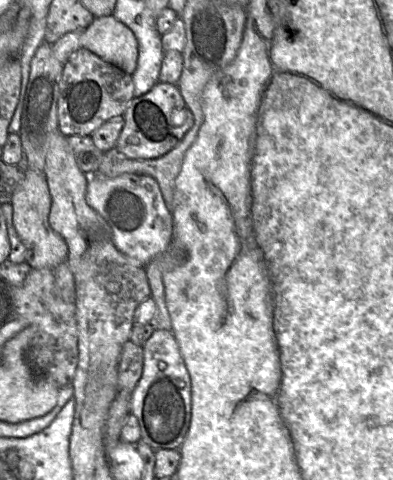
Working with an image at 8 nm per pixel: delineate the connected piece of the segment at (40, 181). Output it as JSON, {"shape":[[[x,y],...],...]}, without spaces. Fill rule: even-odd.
{"shape":[[[22,165],[24,170],[24,178],[16,187],[12,194],[13,206],[13,224],[17,231],[19,238],[26,248],[25,262],[33,269],[51,268],[55,269],[60,263],[66,260],[68,247],[64,239],[55,232],[49,224],[49,213],[51,208],[51,195],[44,173],[26,168]]]}

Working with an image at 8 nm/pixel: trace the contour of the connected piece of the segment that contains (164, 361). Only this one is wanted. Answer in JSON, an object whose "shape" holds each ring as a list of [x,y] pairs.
{"shape":[[[155,329],[143,349],[142,376],[132,392],[130,413],[138,420],[140,440],[154,451],[180,449],[191,421],[191,378],[171,331]]]}

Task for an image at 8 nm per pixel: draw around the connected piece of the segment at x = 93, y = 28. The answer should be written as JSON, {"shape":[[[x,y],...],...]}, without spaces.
{"shape":[[[113,15],[95,17],[82,32],[82,48],[132,75],[137,66],[138,41],[133,31]]]}

